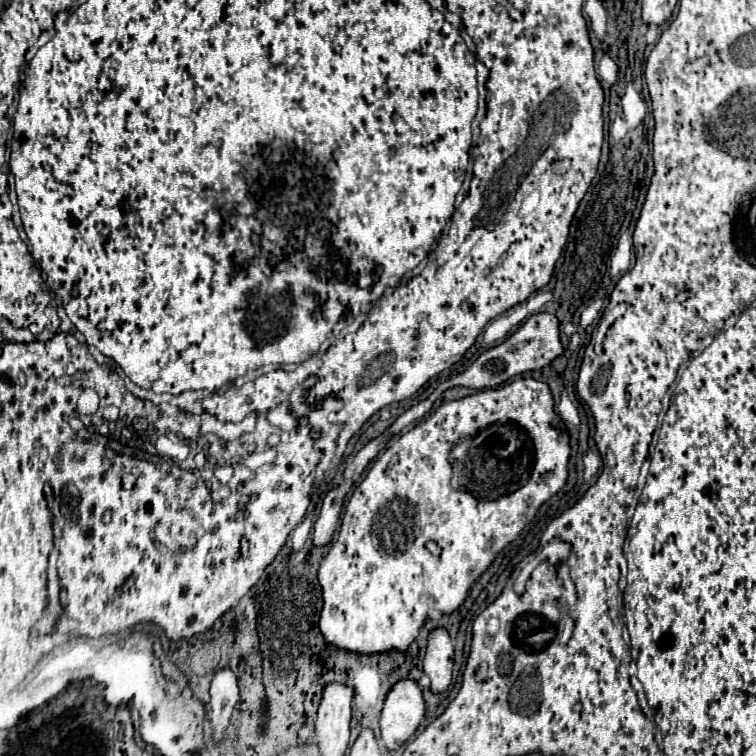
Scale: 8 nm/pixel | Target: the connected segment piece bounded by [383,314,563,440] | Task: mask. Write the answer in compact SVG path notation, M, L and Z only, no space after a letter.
M533 314L533 316L527 318L527 322L521 324L505 342L501 342L501 344L497 344L497 346L485 350L465 372L461 372L461 374L457 374L457 376L445 380L427 400L415 404L415 406L409 408L405 414L401 414L401 416L389 426L389 430L385 432L383 438L389 440L389 438L397 436L397 434L399 434L405 426L409 426L411 422L423 418L423 416L431 410L435 398L441 396L447 388L453 388L453 386L467 386L467 388L475 388L475 390L495 388L495 386L507 382L509 378L513 378L513 376L517 376L517 374L523 374L523 372L529 372L529 370L541 370L541 368L547 366L551 360L555 360L561 352L563 352L563 346L561 346L559 320L557 320L557 316L553 316L553 314Z

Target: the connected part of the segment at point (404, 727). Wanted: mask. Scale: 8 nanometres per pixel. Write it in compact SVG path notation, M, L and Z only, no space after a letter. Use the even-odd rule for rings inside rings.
M399 680L391 686L381 712L381 736L387 750L403 746L425 716L425 700L417 680Z

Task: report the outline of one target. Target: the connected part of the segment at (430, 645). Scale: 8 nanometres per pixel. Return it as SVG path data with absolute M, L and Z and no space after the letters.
M435 628L427 638L425 674L431 680L433 692L443 692L451 684L453 672L453 640L445 628Z

